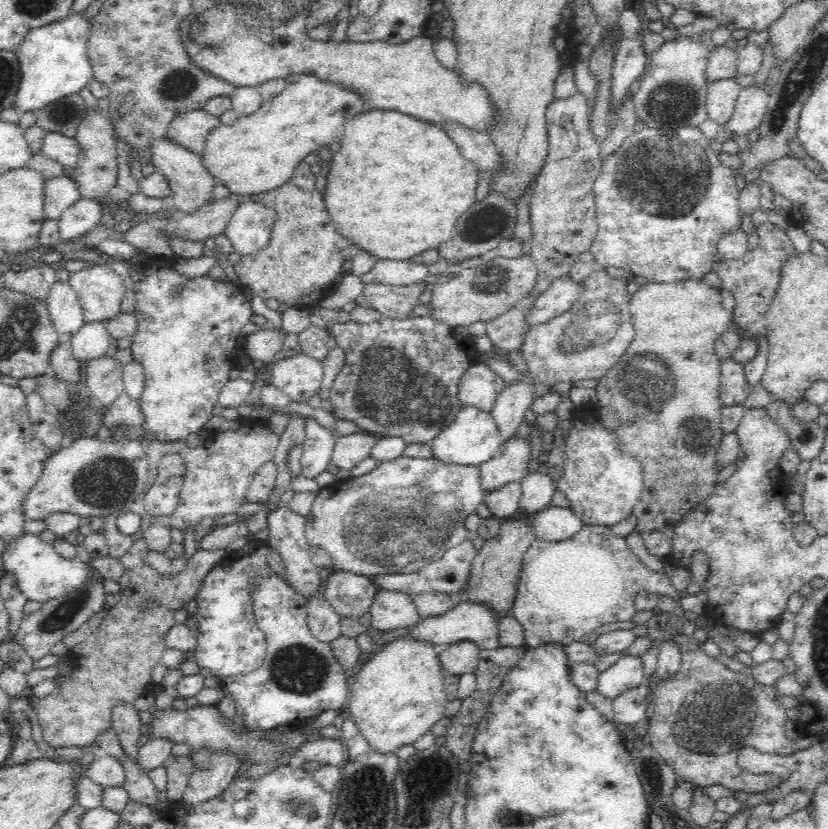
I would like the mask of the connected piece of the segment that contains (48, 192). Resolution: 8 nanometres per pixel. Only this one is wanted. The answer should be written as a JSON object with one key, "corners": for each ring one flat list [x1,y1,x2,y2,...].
{"corners":[[68,174,46,178,44,184,44,217,58,220,66,208,80,200,78,185]]}

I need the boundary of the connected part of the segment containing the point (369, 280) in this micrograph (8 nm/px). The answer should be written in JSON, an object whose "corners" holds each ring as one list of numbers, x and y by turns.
{"corners":[[375,259,375,265,359,277,364,284,392,284,408,286,424,281,430,274,426,263,416,263,409,260]]}

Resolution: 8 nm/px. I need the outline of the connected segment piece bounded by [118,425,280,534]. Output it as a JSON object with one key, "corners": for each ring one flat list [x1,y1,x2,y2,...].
{"corners":[[267,426,256,428,240,428,239,430,226,430,226,432,211,431,210,437,204,444,189,448,186,441,182,442,151,442,144,448,149,468,146,489,149,489,157,476,159,462,166,454,180,454,186,470,180,486,179,502,176,511,168,517,154,517,146,513,143,497,130,502,119,514,139,512,142,524,137,530,143,534,154,524,164,525,178,530,196,527,205,517,215,517,236,513,242,504,247,502,246,490,252,482,258,468,266,462,273,460,280,437,272,432]]}

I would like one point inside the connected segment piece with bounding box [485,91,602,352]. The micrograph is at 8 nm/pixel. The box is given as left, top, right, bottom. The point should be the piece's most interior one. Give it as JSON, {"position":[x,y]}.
{"position":[562,208]}

